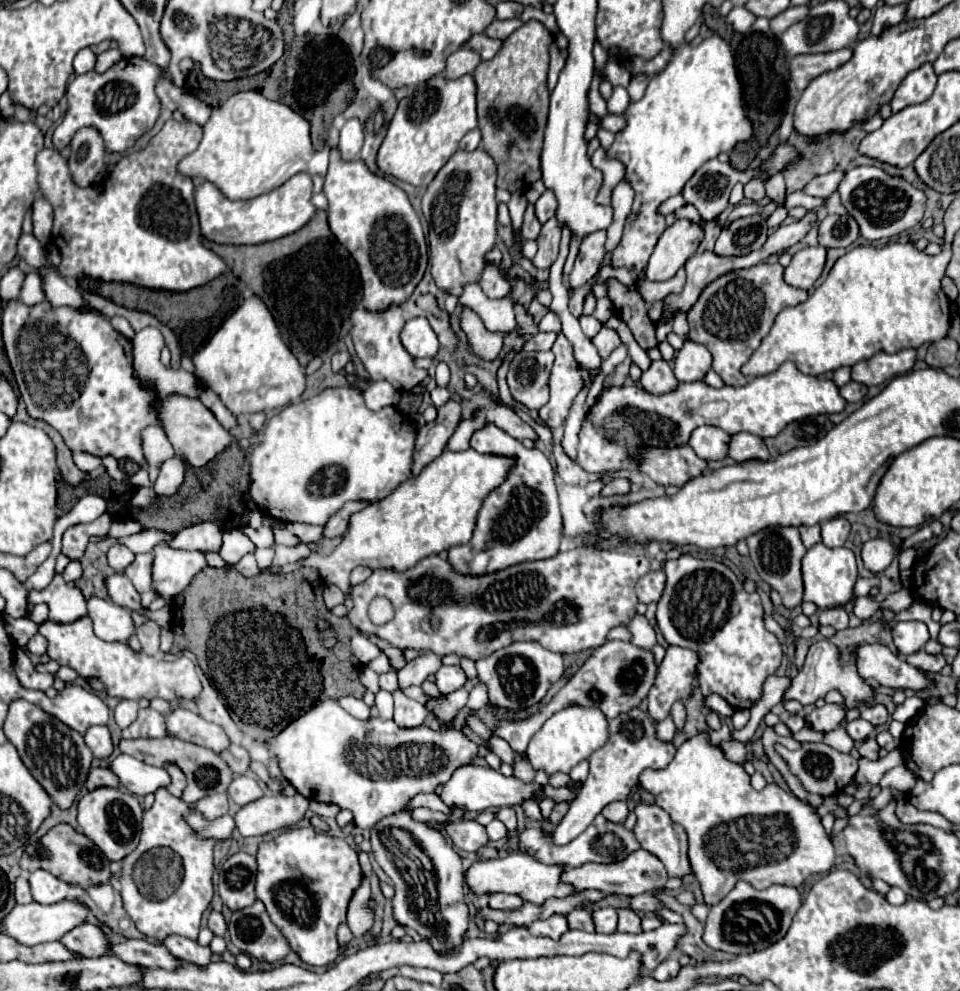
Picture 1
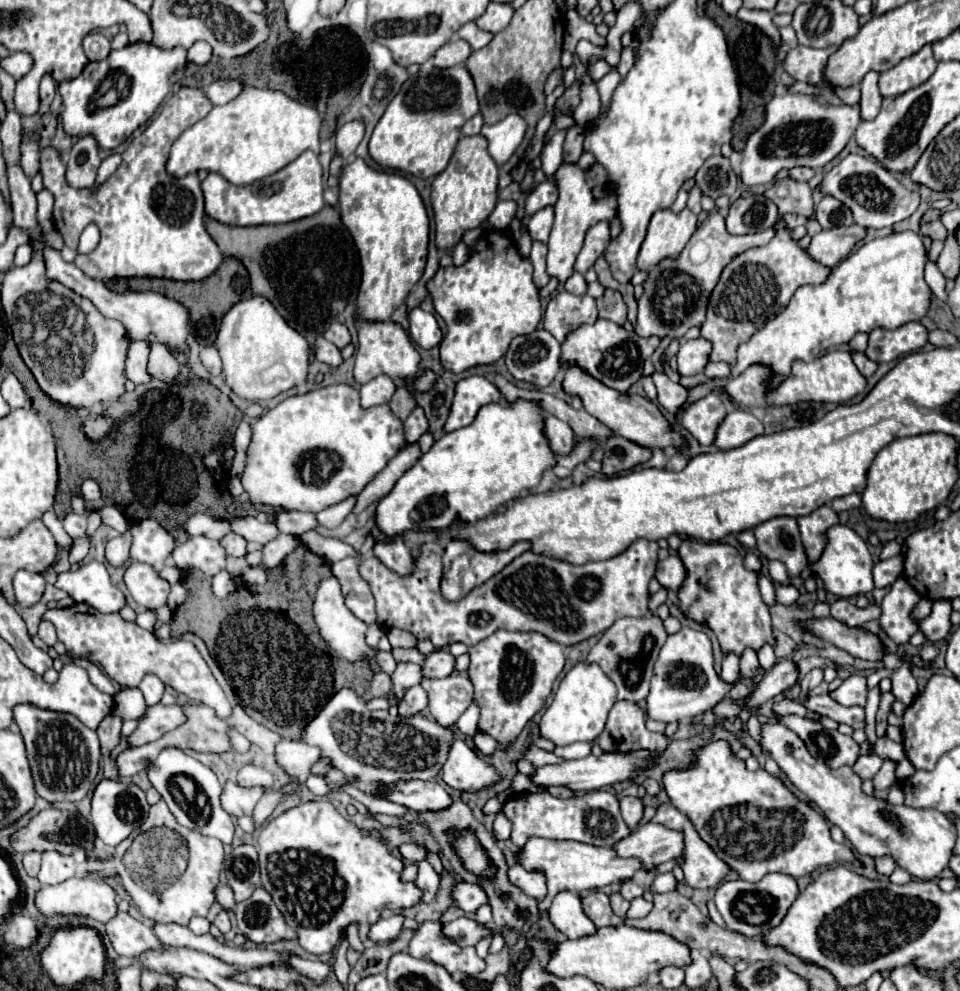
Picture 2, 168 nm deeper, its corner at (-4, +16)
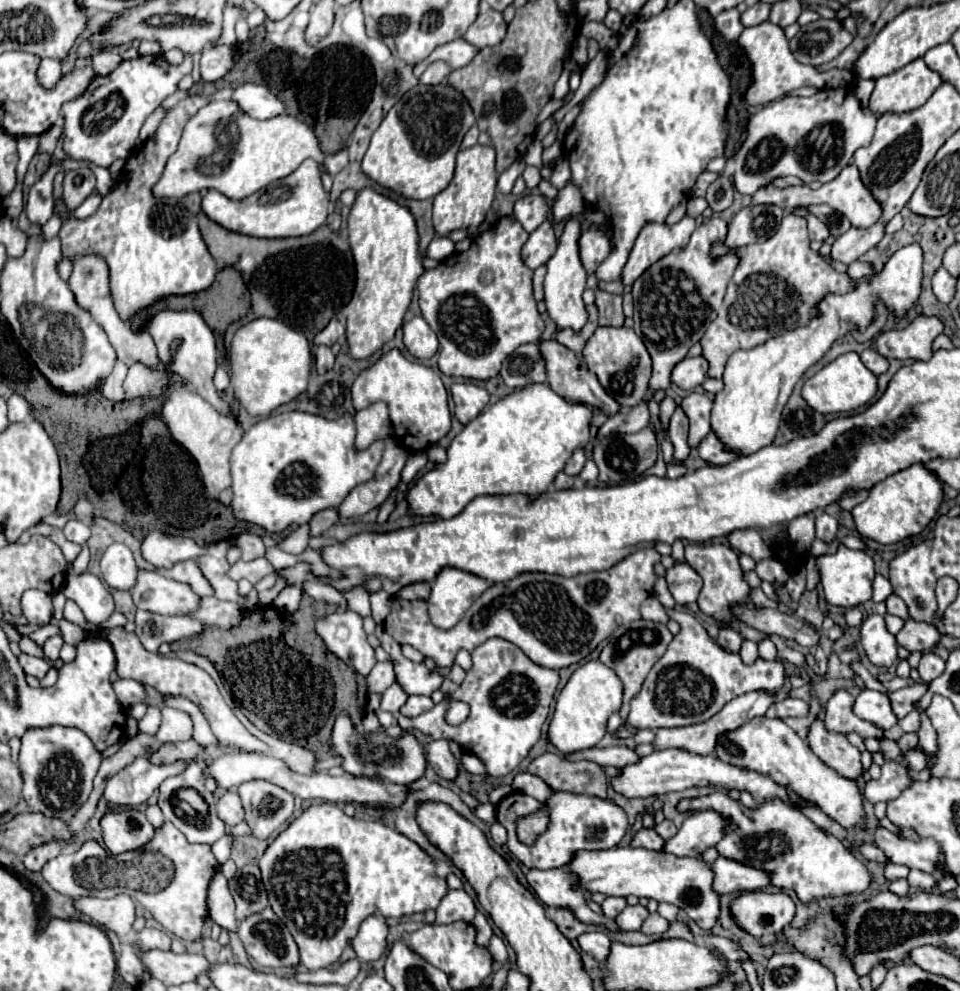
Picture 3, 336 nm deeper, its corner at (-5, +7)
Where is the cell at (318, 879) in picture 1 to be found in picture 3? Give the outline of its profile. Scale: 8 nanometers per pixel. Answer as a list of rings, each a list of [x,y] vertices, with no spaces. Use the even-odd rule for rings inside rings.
[[[335,803],[311,805],[303,811],[303,815],[267,847],[259,867],[269,895],[269,905],[295,937],[301,953],[301,965],[305,965],[307,971],[333,965],[349,945],[349,937],[357,933],[361,921],[369,915],[403,917],[437,909],[439,901],[449,891],[445,877],[435,873],[435,861],[415,841],[379,821],[347,817]]]

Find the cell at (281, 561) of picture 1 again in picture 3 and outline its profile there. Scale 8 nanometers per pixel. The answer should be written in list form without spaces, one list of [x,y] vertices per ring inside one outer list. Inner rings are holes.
[[[253,559],[253,561],[237,561],[235,565],[229,567],[227,575],[233,579],[233,581],[239,581],[239,579],[249,579],[251,583],[257,583],[259,579],[263,579],[265,575],[273,573],[273,565],[267,561],[267,559]]]

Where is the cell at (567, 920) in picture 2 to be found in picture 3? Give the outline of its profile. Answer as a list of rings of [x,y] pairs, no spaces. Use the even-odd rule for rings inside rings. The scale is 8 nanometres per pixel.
[[[593,931],[593,933],[583,933],[579,937],[579,945],[585,953],[589,953],[597,963],[605,965],[609,951],[611,951],[611,939],[603,931]]]

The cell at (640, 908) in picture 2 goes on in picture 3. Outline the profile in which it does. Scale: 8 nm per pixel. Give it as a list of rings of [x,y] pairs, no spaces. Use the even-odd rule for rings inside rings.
[[[655,911],[645,919],[645,925],[641,927],[643,933],[651,933],[651,935],[663,935],[669,929],[669,923]]]

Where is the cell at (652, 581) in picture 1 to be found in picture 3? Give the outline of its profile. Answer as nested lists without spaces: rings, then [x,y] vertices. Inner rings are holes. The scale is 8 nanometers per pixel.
[[[675,563],[671,569],[667,569],[665,577],[667,577],[669,589],[679,605],[697,601],[703,581],[687,563]]]

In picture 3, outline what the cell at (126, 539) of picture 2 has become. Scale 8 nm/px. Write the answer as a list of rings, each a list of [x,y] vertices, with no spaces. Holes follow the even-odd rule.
[[[113,543],[101,557],[101,573],[111,589],[129,591],[137,583],[137,563],[133,553],[123,543]]]

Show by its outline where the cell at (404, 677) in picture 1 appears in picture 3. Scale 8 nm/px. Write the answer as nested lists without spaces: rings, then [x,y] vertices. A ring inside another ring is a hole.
[[[393,683],[381,697],[381,709],[389,711],[389,713],[397,713],[401,709],[401,705],[407,701],[407,697],[409,695],[397,683]]]

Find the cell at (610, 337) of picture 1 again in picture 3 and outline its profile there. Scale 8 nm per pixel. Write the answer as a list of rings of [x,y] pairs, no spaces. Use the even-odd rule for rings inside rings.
[[[603,289],[595,291],[597,295],[597,307],[599,307],[599,325],[623,325],[625,315],[623,315],[623,307],[621,307],[621,295],[613,295],[607,293]]]

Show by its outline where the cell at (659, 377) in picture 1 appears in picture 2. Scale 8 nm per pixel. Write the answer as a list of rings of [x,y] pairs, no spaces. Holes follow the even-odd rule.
[[[654,372],[652,380],[658,388],[658,402],[666,412],[676,414],[686,402],[686,388],[680,382],[672,382],[664,372]]]

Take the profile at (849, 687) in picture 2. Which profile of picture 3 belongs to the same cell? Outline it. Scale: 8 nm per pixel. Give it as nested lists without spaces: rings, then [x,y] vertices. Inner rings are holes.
[[[871,689],[861,691],[855,699],[853,711],[857,713],[857,717],[875,723],[879,729],[889,729],[897,723],[897,717],[891,709],[889,695],[881,691],[871,691]]]

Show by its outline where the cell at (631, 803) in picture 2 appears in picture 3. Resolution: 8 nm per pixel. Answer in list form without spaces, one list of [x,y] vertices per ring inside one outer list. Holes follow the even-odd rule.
[[[641,829],[633,839],[631,839],[631,847],[643,847],[647,851],[659,851],[659,847],[665,847],[665,839],[659,837],[653,829]]]

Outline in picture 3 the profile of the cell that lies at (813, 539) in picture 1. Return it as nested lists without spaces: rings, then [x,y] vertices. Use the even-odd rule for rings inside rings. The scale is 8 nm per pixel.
[[[819,511],[817,519],[815,519],[815,529],[817,529],[817,539],[831,541],[837,535],[837,519]]]

